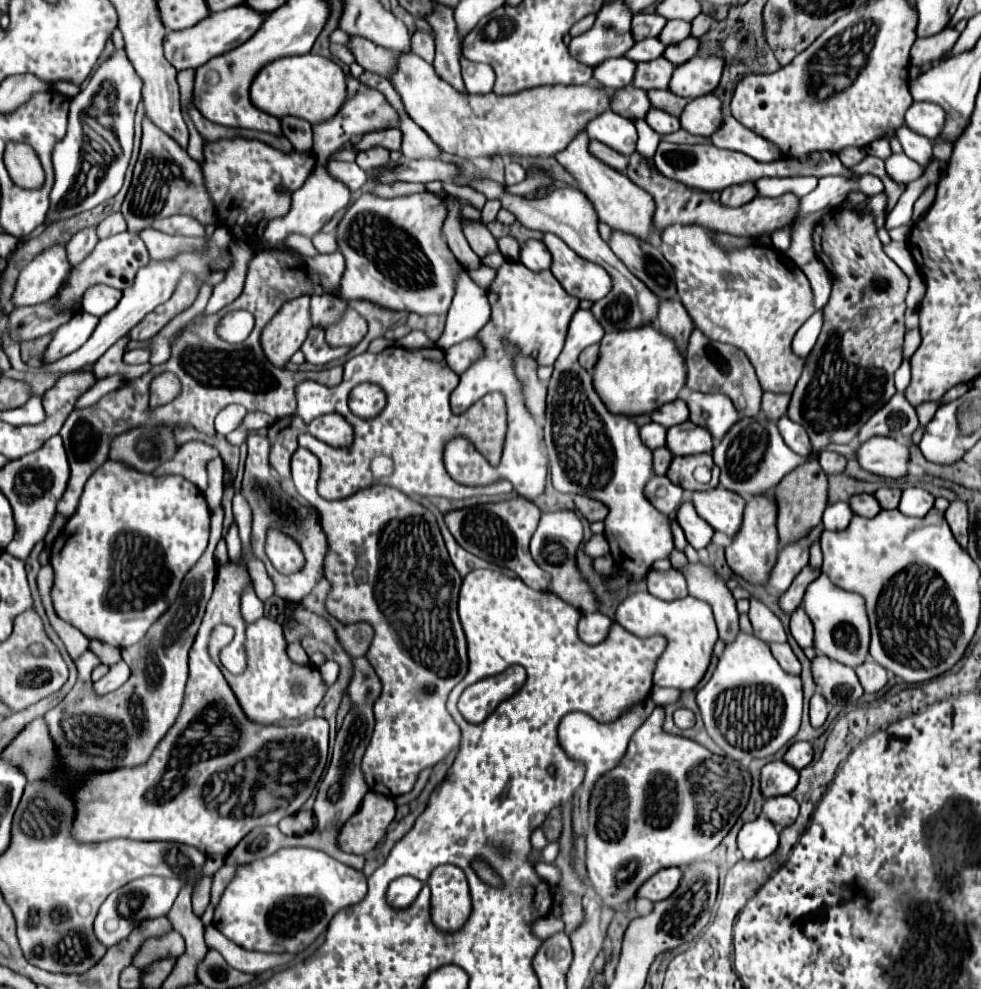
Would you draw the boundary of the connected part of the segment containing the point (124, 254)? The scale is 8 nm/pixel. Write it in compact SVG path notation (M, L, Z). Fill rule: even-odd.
M123 231L119 235L113 235L109 239L99 241L95 251L77 269L73 269L69 285L61 291L61 301L59 301L57 309L59 311L69 309L73 303L77 303L83 297L85 289L95 285L95 283L105 283L105 285L111 285L115 289L125 289L125 287L133 285L133 279L135 279L137 271L141 267L145 267L147 263L149 263L149 251L147 251L143 239L137 233L133 235L129 231Z

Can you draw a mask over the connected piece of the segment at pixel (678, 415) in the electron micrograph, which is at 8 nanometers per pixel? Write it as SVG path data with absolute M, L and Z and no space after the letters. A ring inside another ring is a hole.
M675 399L671 403L665 403L661 409L655 409L651 413L651 421L665 425L667 429L673 425L679 425L687 419L689 419L689 409L687 409L687 403L683 399Z

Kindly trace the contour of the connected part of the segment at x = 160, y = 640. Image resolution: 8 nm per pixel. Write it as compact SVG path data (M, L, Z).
M193 567L181 583L177 599L159 621L149 627L147 637L137 645L123 649L123 661L129 665L131 677L121 689L97 695L91 677L79 677L65 699L45 713L51 737L63 757L63 765L73 771L73 775L141 765L165 737L181 711L187 683L187 653L213 593L215 573L217 567Z

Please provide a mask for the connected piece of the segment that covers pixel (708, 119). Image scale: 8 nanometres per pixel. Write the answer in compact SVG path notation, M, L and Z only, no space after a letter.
M711 93L691 99L683 109L679 121L681 121L681 127L685 127L689 133L709 137L713 131L721 127L721 121L723 121L721 101Z

